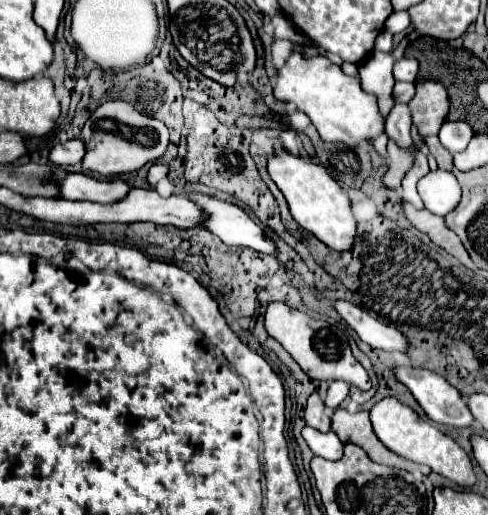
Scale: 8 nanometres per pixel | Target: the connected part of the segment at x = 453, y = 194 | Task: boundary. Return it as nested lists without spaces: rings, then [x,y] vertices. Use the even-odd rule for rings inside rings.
[[[436,169],[418,181],[424,207],[434,215],[446,215],[460,201],[460,185],[452,171]]]

